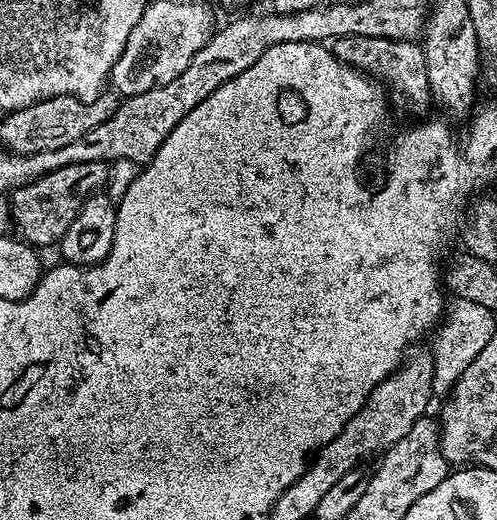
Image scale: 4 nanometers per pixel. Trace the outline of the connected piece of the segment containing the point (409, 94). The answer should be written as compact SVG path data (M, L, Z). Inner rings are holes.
M343 36L330 42L329 48L334 56L346 65L362 69L364 73L374 75L376 78L383 77L382 84L389 90L389 101L394 108L396 105L399 109L419 109L426 101L432 100L431 85L426 75L424 51L416 40ZM389 88L391 88L391 93Z

